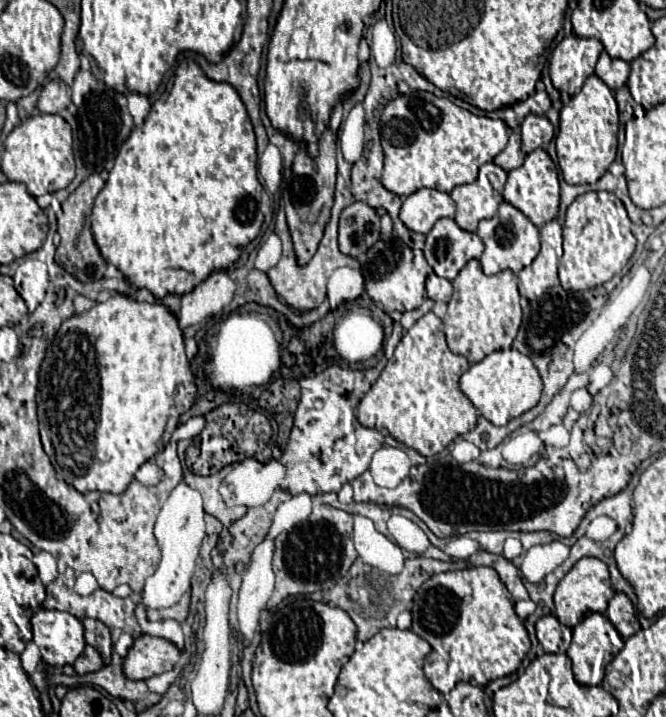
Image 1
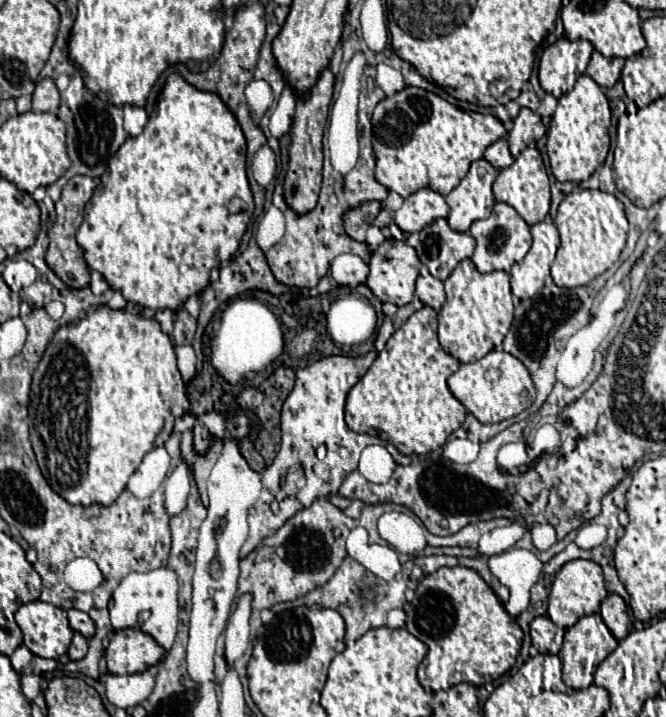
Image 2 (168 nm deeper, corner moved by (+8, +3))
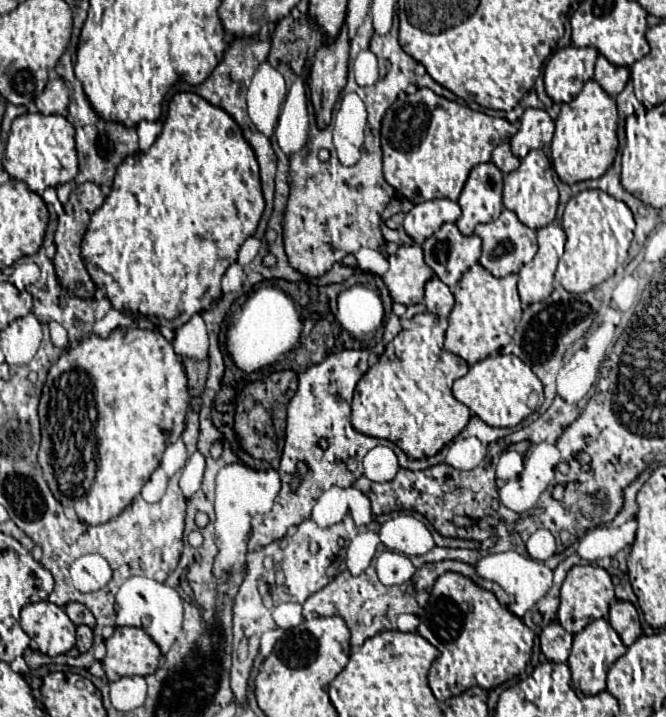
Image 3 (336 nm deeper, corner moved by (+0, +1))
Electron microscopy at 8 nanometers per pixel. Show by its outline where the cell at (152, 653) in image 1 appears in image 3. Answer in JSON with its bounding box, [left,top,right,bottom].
[102,627,162,681]

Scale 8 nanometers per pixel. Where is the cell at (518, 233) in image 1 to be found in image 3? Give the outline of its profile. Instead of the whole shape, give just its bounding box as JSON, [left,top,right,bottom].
[474,209,538,277]

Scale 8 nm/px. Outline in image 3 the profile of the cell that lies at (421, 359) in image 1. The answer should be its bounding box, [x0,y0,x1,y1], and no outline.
[351,313,470,459]

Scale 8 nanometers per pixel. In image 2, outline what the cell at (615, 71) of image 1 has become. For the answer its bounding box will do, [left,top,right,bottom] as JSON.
[586,51,624,87]

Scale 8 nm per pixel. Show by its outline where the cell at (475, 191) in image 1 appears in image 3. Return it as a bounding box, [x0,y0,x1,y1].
[456,163,502,235]

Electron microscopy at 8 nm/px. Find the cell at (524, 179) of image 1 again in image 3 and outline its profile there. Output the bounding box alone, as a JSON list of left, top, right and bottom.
[504,149,558,229]

